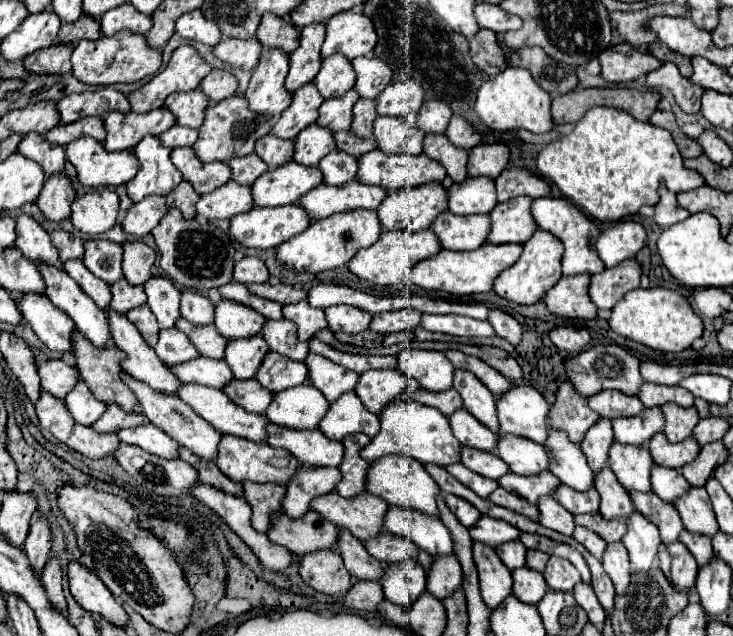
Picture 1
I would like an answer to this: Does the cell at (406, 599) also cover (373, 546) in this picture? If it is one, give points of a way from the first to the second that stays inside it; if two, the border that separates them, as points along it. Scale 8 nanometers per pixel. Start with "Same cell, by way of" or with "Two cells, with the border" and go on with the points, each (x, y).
Two cells, with the border (384, 566), (401, 563), (401, 561), (407, 559), (414, 559), (427, 571)

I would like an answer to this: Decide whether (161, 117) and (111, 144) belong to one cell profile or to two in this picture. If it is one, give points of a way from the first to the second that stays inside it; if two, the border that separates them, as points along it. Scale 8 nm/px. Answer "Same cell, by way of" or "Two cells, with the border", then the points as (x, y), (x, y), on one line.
Same cell, by way of (141, 131), (130, 141)

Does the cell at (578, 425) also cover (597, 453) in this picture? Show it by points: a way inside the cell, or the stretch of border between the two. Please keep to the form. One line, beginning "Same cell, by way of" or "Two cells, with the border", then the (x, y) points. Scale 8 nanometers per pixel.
Two cells, with the border (580, 445), (586, 432), (601, 417)

